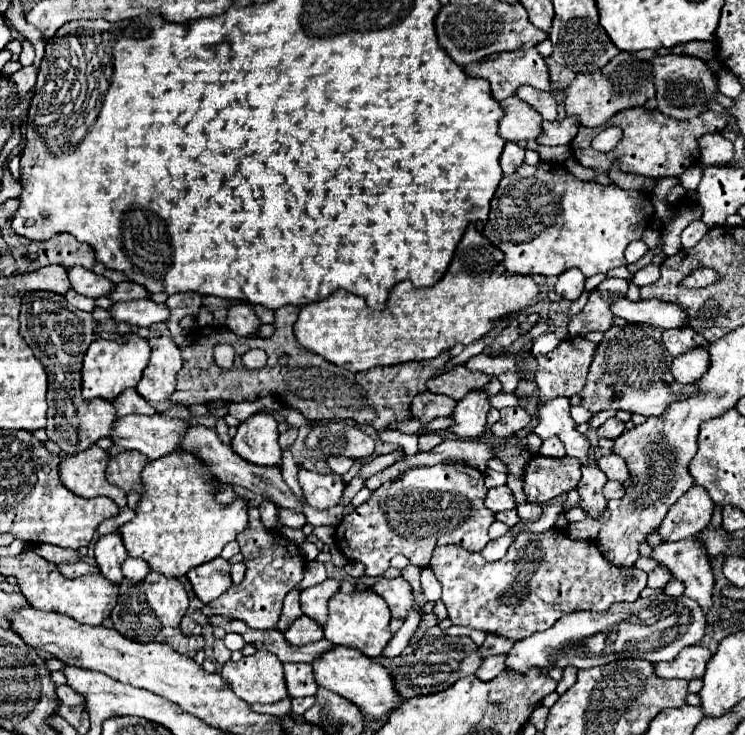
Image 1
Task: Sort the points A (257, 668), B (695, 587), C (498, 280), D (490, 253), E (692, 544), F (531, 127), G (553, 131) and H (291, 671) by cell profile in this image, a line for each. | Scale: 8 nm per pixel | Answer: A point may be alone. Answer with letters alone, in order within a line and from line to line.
A
B E
C D
F
G
H

